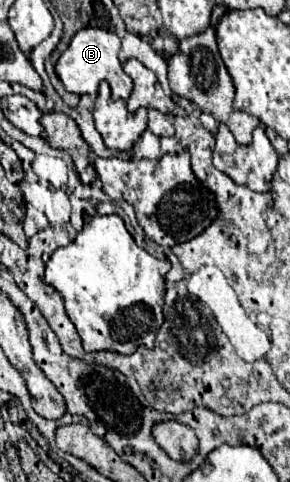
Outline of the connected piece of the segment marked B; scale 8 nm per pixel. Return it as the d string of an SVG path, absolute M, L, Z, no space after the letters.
M86 27L74 35L68 49L58 59L56 73L62 79L66 91L70 93L96 97L100 81L108 81L112 89L112 97L126 101L128 95L132 93L132 79L122 71L122 63L118 61L118 51L120 51L120 39L116 33L98 27Z

